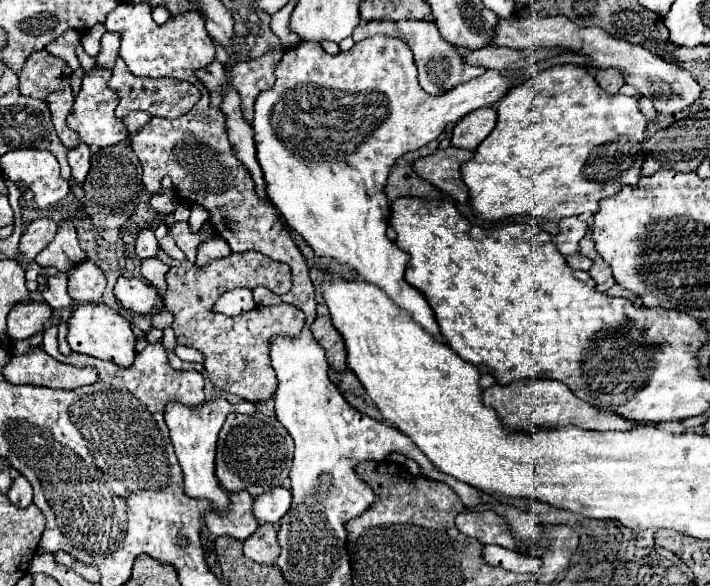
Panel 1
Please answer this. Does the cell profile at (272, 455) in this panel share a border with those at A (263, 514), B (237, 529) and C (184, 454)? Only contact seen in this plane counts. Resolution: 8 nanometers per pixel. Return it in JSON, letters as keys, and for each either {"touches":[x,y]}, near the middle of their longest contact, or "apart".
{"A":{"touches":[268,489]},"B":{"touches":[241,490]},"C":{"touches":[216,446]}}

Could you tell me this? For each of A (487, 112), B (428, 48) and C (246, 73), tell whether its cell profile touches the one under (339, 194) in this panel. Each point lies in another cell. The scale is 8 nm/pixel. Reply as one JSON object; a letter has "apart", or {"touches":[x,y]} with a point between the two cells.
{"A":{"touches":[475,109]},"B":{"touches":[416,65]},"C":{"touches":[267,89]}}

